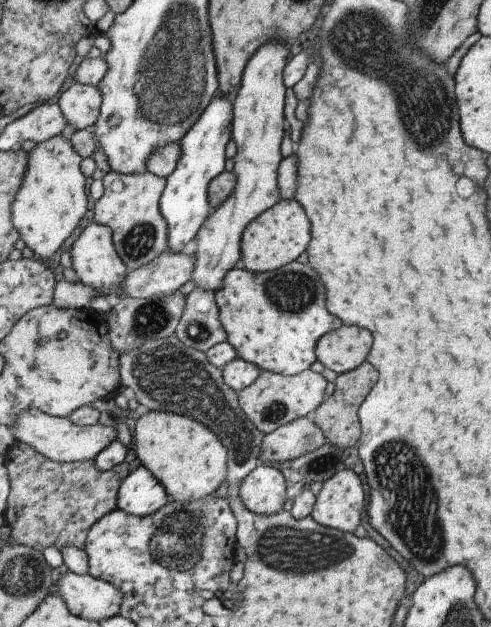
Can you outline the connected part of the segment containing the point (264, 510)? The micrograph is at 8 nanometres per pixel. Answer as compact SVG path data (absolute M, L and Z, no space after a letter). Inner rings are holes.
M258 463L242 478L238 497L249 512L270 515L281 511L286 500L285 480L271 464Z

